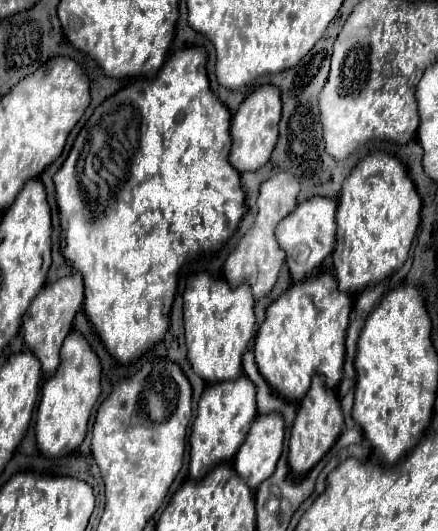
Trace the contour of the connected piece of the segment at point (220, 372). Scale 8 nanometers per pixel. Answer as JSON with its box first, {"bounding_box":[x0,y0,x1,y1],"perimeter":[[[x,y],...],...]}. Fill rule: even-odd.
{"bounding_box":[183,273,255,383],"perimeter":[[[195,273],[183,293],[187,357],[193,371],[207,383],[223,383],[241,375],[241,355],[255,333],[255,299],[249,283],[231,287],[227,279],[213,273]]]}

